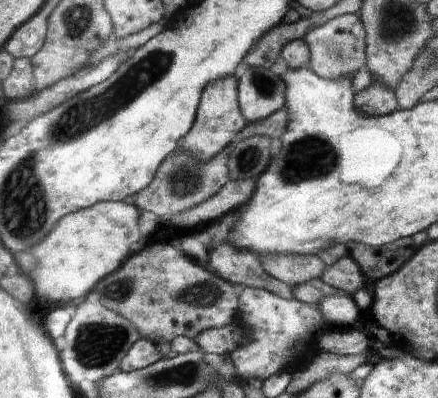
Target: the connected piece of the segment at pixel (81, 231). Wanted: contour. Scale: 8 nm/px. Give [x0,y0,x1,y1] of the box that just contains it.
[32,203,142,303]

